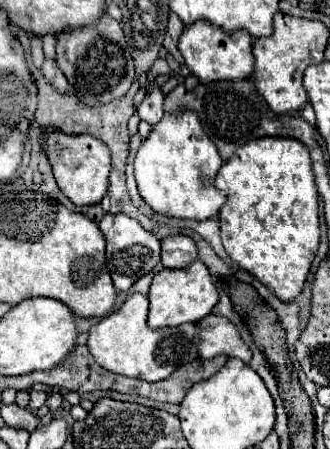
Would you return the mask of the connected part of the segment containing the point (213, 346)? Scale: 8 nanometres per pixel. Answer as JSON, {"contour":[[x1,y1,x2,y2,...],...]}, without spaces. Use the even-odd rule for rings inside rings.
{"contour":[[207,315,201,321,197,321,197,347,199,355,203,359,211,359,215,355,231,355,245,363,251,361,251,351,243,343,241,335,237,333,237,327,221,317,221,315]]}

